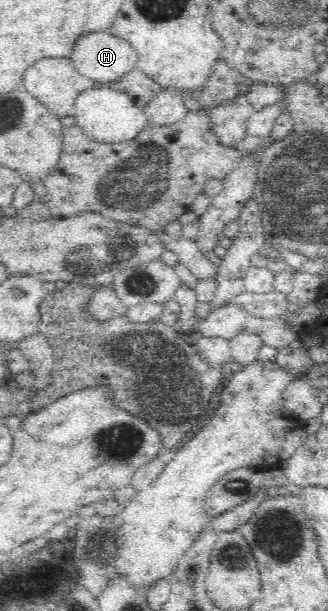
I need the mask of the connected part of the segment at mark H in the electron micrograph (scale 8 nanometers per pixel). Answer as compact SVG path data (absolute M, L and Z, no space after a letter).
M88 33L74 47L72 61L80 75L108 85L137 67L138 55L126 41L114 35Z

